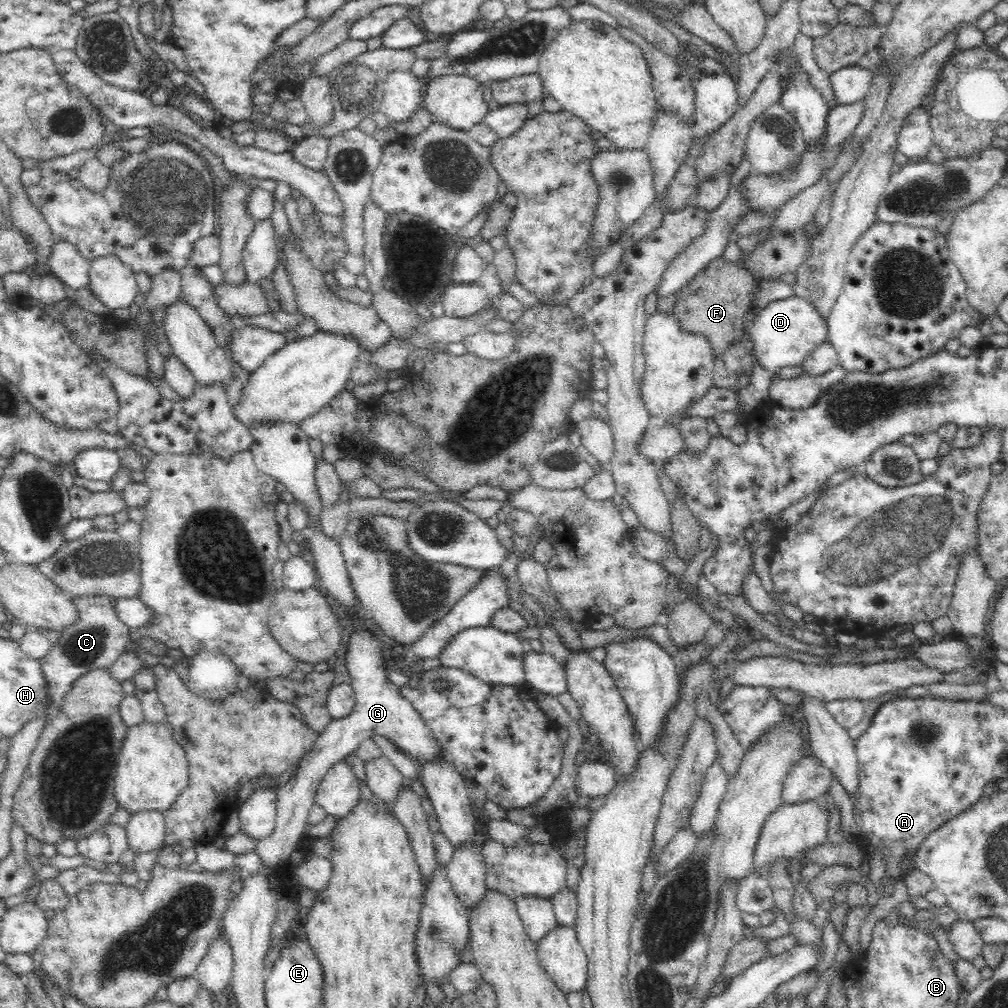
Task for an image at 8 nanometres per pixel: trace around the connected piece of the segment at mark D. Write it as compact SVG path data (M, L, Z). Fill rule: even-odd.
M796 294L782 300L773 300L759 311L750 327L754 347L753 358L758 359L760 364L770 372L779 368L801 365L816 346L828 340L827 320L819 314L814 303Z

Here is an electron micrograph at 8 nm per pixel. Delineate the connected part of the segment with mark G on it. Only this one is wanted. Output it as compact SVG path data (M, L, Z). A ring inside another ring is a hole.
M354 629L350 635L343 664L352 678L350 685L356 695L356 704L348 716L332 719L332 722L324 728L324 732L317 736L312 750L300 760L296 773L284 786L276 789L277 815L274 830L270 836L259 840L254 848L264 861L264 867L272 869L272 872L281 862L292 856L295 844L304 836L308 824L308 811L315 803L316 788L320 780L326 776L333 764L354 753L362 740L370 739L375 734L385 736L393 742L395 748L403 752L404 758L416 758L418 764L422 762L432 764L432 760L438 758L450 761L449 754L444 753L445 748L440 745L436 736L432 735L432 729L424 723L422 715L401 695L399 687L388 680L381 646L380 640L368 630Z

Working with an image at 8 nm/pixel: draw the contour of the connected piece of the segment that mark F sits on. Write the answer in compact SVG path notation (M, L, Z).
M722 256L711 260L694 278L677 293L672 317L684 332L704 335L713 350L713 358L722 356L732 344L741 342L744 335L745 315L752 306L758 280L742 260L727 262Z

